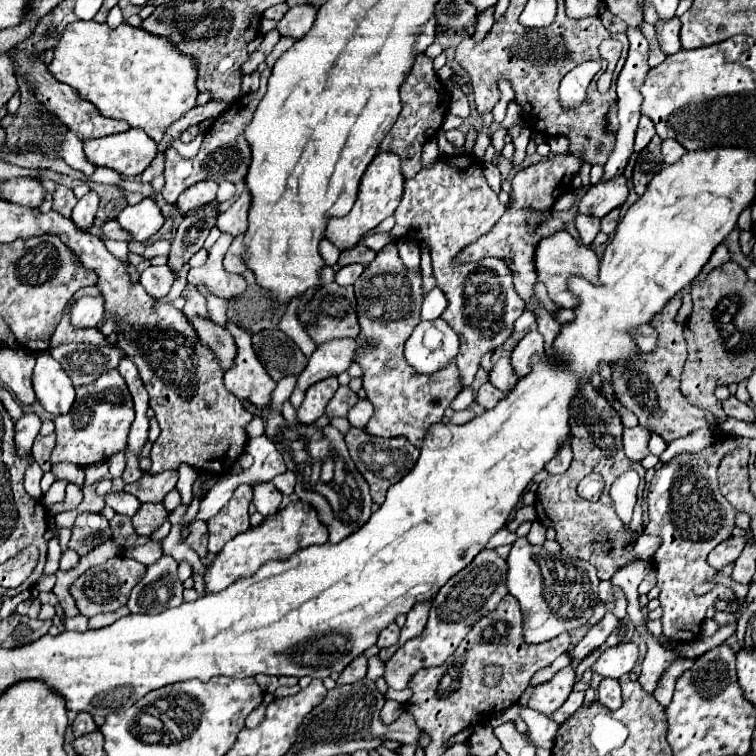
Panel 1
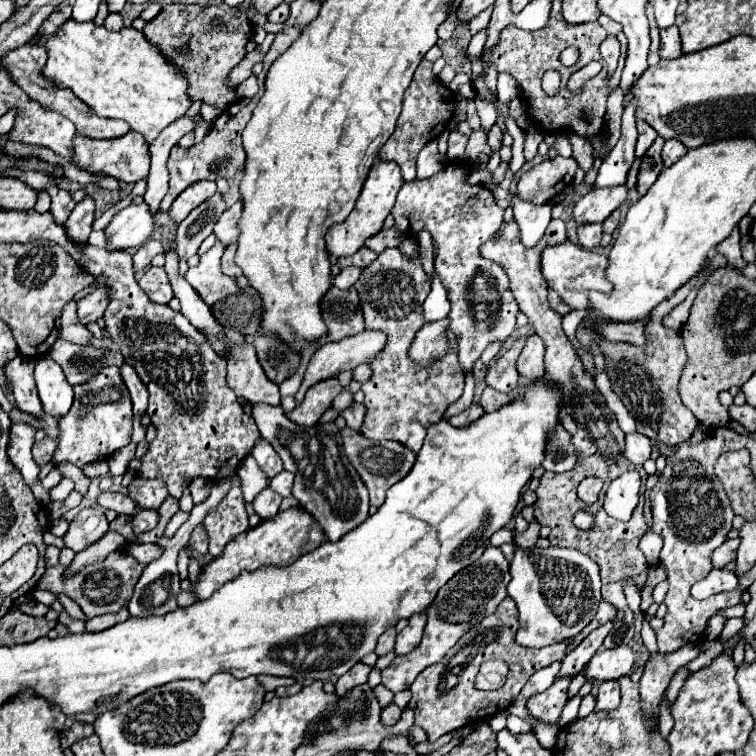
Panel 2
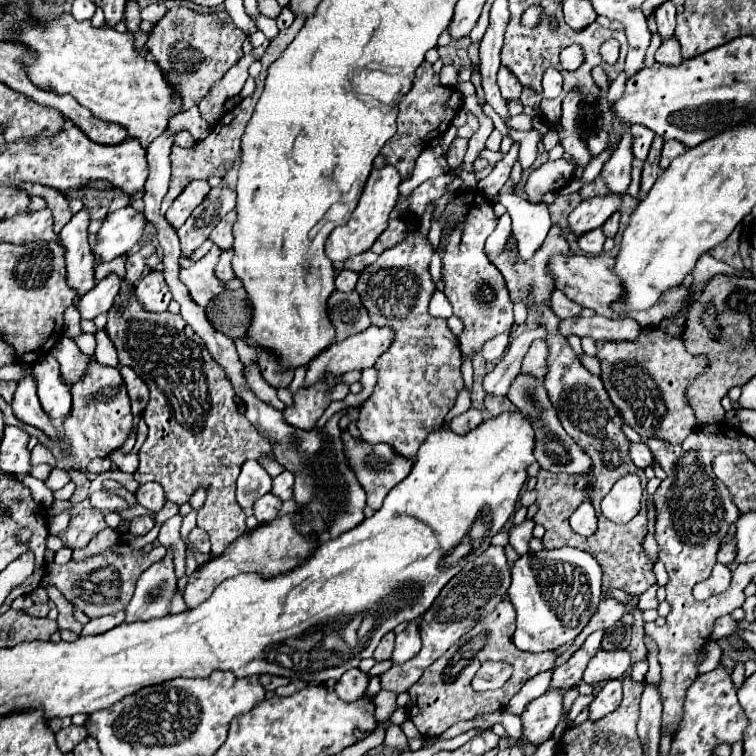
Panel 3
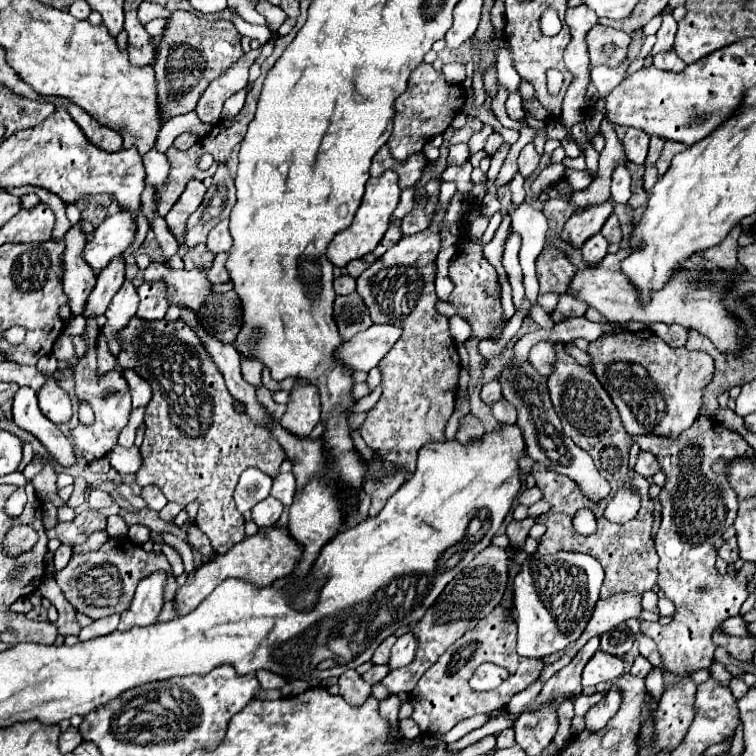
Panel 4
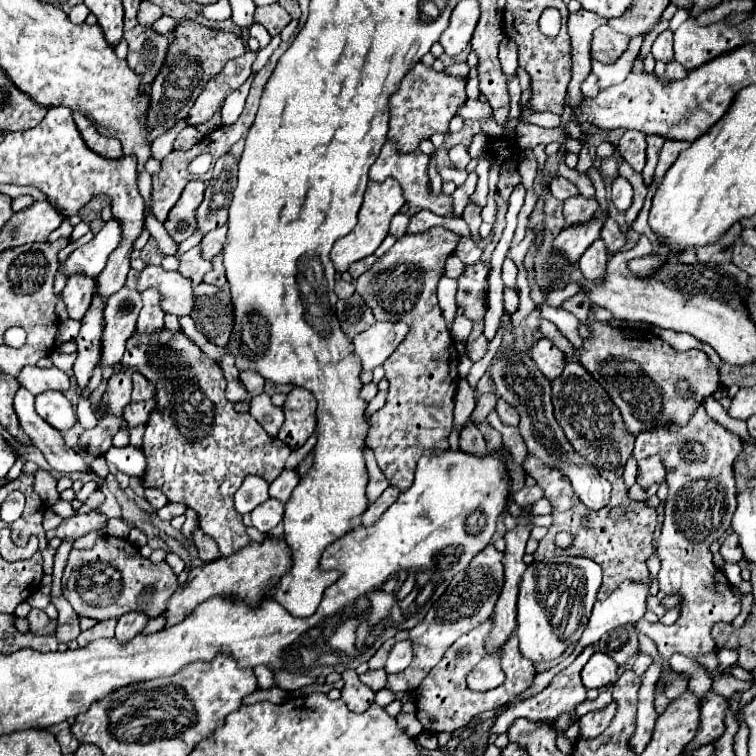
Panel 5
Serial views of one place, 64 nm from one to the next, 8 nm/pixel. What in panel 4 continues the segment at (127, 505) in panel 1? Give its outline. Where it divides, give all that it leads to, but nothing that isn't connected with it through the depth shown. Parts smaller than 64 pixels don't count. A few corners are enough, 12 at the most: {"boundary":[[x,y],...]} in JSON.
{"boundary":[[96,488],[88,494],[88,504],[94,510],[108,508],[112,496]]}

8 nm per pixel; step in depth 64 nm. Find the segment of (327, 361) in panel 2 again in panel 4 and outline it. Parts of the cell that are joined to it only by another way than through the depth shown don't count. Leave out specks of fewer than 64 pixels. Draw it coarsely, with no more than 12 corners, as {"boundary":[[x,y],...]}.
{"boundary":[[372,324],[336,352],[352,370],[372,370],[402,330]]}

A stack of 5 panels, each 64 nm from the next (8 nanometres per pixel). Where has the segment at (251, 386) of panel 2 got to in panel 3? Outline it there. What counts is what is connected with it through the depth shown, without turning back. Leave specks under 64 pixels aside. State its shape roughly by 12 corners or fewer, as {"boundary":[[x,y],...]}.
{"boundary":[[256,366],[246,372],[248,384],[262,402],[276,410],[286,406],[276,398],[276,388],[260,378]]}

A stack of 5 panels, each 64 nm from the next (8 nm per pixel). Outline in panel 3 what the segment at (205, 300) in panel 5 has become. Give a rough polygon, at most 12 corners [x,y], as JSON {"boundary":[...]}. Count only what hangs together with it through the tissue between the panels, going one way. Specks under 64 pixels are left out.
{"boundary":[[242,288],[226,290],[204,308],[224,336],[244,338],[252,308]]}

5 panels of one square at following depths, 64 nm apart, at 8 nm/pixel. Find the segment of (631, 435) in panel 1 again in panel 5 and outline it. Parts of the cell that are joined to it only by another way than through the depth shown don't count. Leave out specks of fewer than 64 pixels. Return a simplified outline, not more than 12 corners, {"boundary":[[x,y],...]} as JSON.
{"boundary":[[660,456],[638,462],[636,484],[642,490],[666,482]]}

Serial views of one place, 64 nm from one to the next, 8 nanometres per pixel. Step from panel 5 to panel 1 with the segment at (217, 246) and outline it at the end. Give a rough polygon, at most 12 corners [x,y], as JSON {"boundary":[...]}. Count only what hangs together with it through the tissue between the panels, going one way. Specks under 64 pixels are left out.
{"boundary":[[248,192],[220,212],[216,228],[230,236],[246,230]]}

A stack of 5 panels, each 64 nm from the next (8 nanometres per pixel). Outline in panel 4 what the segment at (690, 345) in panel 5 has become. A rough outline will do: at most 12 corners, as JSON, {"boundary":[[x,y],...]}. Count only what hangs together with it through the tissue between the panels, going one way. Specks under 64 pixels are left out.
{"boundary":[[679,324],[649,328],[673,348],[684,347],[688,331]]}

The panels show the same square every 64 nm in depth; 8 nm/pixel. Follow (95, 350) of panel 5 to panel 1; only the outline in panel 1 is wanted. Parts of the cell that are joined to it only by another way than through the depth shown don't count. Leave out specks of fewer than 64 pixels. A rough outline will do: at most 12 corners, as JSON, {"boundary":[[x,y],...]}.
{"boundary":[[118,370],[76,388],[52,464],[126,450],[132,396]]}

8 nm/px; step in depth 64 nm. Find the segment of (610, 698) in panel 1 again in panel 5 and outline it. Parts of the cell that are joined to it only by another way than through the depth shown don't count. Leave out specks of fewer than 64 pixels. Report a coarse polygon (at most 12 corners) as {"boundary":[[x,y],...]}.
{"boundary":[[616,702],[606,710],[582,716],[578,740],[596,738],[616,712]]}

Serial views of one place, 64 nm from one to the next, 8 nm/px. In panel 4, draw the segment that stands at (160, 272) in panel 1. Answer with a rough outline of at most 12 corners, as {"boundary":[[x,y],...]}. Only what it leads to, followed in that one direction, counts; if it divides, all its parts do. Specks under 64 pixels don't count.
{"boundary":[[164,286],[138,288],[140,320],[162,320],[168,310]]}

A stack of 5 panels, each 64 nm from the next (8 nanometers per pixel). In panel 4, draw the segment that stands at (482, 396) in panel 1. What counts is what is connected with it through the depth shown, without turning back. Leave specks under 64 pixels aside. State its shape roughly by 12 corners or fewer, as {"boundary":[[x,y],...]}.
{"boundary":[[500,398],[492,404],[498,422],[516,424],[516,408]]}

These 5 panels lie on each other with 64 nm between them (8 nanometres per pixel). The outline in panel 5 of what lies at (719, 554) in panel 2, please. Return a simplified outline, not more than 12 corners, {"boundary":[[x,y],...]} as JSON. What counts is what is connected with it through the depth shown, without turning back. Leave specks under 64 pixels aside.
{"boundary":[[728,534],[720,546],[726,562],[744,558],[736,534]]}

